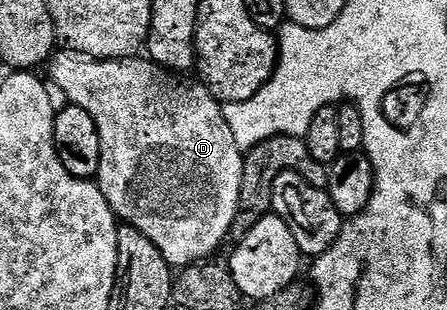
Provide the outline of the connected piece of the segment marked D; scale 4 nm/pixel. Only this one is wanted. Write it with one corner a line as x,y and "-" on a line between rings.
70,49
56,50
49,60
51,67
50,82
57,84
58,88
68,97
70,106
85,109
89,117
93,117
93,125
97,125
97,137
101,141
101,161
97,182
107,204
111,206
116,220
122,221
133,229
141,229
157,249
161,249
161,257
172,269
190,267
192,263
207,261
211,255
231,235
231,227
239,216
239,202
241,201
241,177
243,176
244,151
239,148
237,141
233,141
233,133
229,129
229,121
225,121
223,108
218,99
214,99
209,89
198,78
188,77
183,73
167,71
158,63
151,62
147,57
133,59
89,59
80,55
78,51

